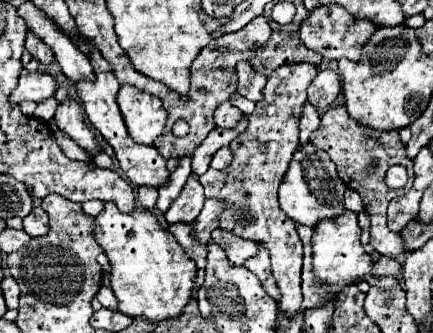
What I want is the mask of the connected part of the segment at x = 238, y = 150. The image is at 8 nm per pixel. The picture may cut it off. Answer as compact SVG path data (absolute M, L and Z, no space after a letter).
M285 63L275 69L273 75L267 77L267 85L263 87L263 99L257 101L255 111L249 115L247 129L231 141L233 161L227 169L217 171L209 169L199 177L199 183L205 187L205 197L215 197L225 201L225 207L219 215L219 227L255 243L261 243L271 257L273 277L281 291L279 307L293 317L303 301L301 295L301 261L303 261L303 243L297 235L295 223L283 215L277 189L279 179L283 179L283 171L287 171L287 163L295 147L299 145L297 119L303 111L303 103L307 101L307 87L317 77L319 69L311 63Z

